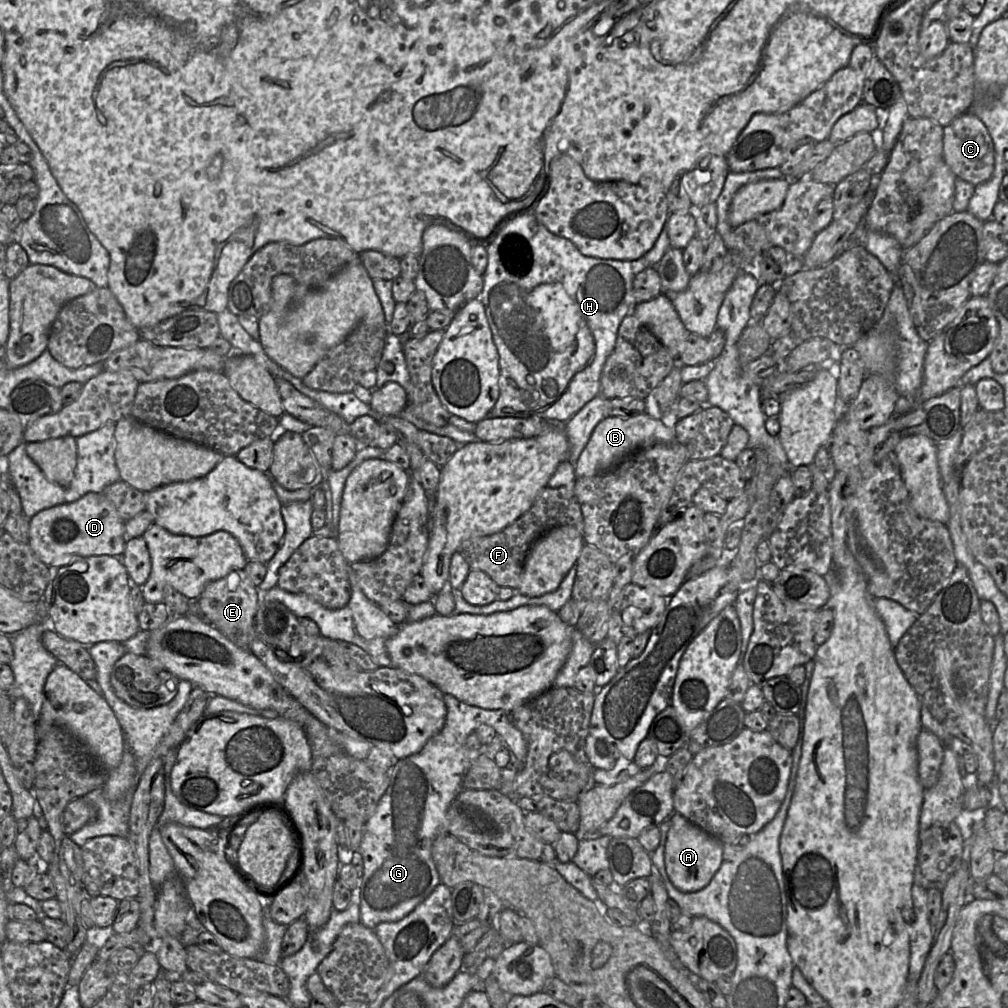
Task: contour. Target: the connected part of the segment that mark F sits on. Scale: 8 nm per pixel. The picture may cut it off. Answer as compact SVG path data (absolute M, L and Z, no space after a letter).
M574 484L559 488L545 487L530 509L512 524L495 534L474 536L465 540L458 552L464 557L471 570L484 572L499 587L517 590L531 547L544 533L559 526L572 526L583 535L584 520L574 492Z

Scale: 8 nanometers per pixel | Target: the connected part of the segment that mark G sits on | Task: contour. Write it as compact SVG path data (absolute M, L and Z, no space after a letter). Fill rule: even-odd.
M444 694L443 700L447 709L443 728L432 736L419 752L395 761L387 772L390 777L389 786L374 813L364 824L361 843L357 849L364 863L360 884L360 923L373 930L381 922L396 922L404 918L441 883L431 848L439 835L448 833L448 808L463 790L463 779L471 765L482 754L494 759L495 754L504 747L502 740L509 737L510 714L504 710L488 710L468 705L449 694ZM482 724L491 726L497 736L491 744L482 749L470 750L466 746L466 739Z

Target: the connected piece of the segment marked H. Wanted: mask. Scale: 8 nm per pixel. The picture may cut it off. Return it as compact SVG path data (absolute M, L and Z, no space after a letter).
M527 212L512 217L487 245L488 263L483 274L481 300L494 344L499 354L499 397L485 418L531 418L541 417L550 422L564 424L574 414L580 411L589 401L600 394L600 377L605 361L612 353L618 328L636 302L633 296L632 283L637 272L637 263L626 260L603 259L583 255L568 239L551 233L541 225L533 212Z

